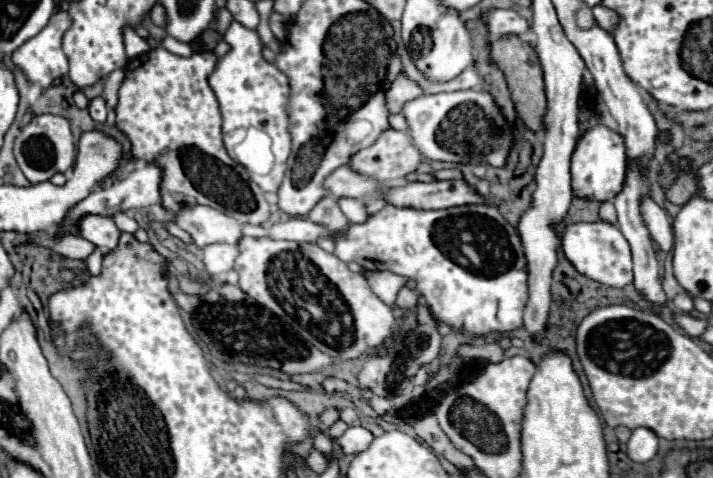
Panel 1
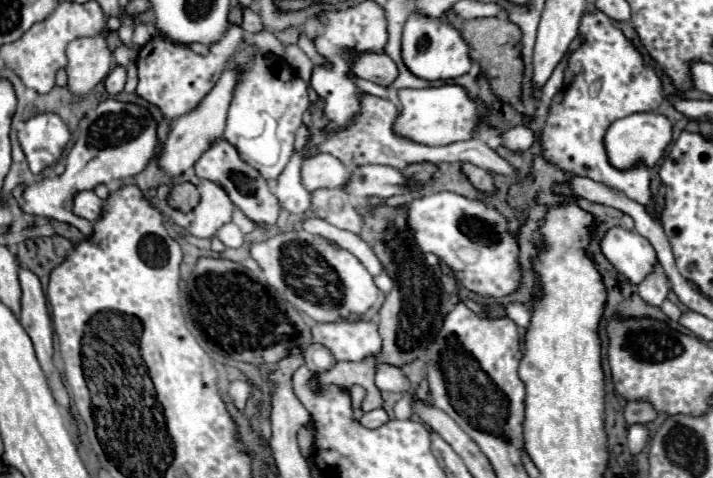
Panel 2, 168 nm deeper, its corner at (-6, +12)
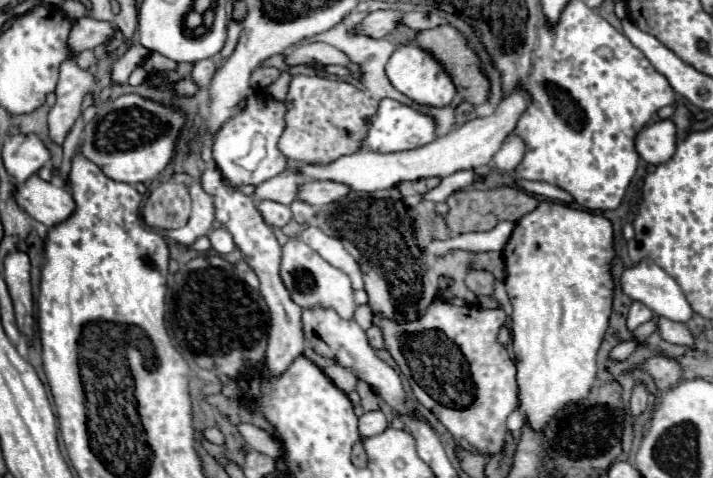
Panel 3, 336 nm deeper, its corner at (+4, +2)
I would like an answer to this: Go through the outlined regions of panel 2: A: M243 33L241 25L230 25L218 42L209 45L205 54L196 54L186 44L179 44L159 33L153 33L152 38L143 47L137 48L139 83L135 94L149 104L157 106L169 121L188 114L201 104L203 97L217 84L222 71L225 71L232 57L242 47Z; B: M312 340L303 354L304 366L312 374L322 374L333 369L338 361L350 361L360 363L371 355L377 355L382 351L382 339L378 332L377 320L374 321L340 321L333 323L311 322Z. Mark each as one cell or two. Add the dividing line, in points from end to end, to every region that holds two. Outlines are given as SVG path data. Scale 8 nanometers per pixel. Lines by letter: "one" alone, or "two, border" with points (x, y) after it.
A: one
B: two, border (313, 343), (321, 343), (337, 361)

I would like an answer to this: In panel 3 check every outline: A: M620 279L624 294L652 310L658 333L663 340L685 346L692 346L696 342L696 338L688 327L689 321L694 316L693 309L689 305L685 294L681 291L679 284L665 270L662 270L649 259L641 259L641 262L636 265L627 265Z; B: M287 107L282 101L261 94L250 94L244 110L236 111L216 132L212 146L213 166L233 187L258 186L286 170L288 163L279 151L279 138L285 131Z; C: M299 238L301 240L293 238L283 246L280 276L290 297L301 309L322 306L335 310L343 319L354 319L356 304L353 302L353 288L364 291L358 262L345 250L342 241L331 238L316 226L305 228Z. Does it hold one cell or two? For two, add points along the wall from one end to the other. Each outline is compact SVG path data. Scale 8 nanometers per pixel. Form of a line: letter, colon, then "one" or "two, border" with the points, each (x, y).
A: two, border (655, 318), (663, 316), (687, 325)
B: one
C: two, border (301, 241), (304, 241), (325, 260), (340, 269), (350, 279), (352, 288)

